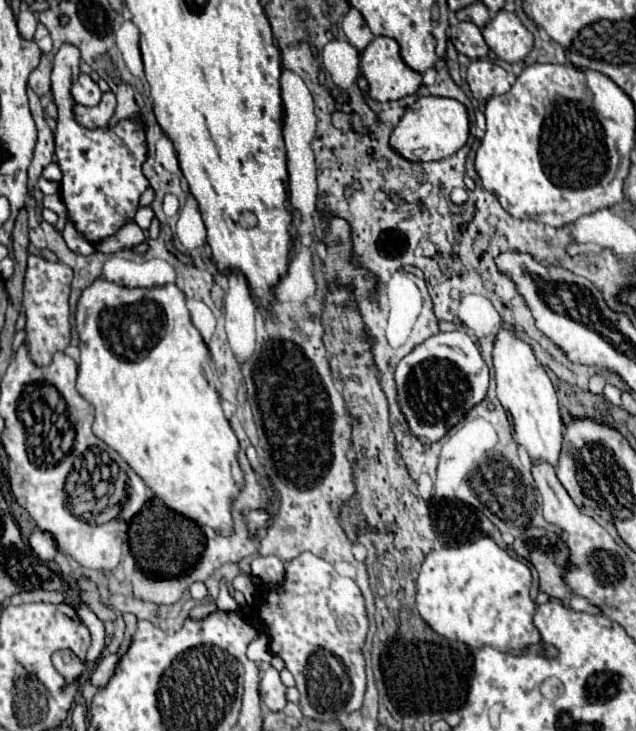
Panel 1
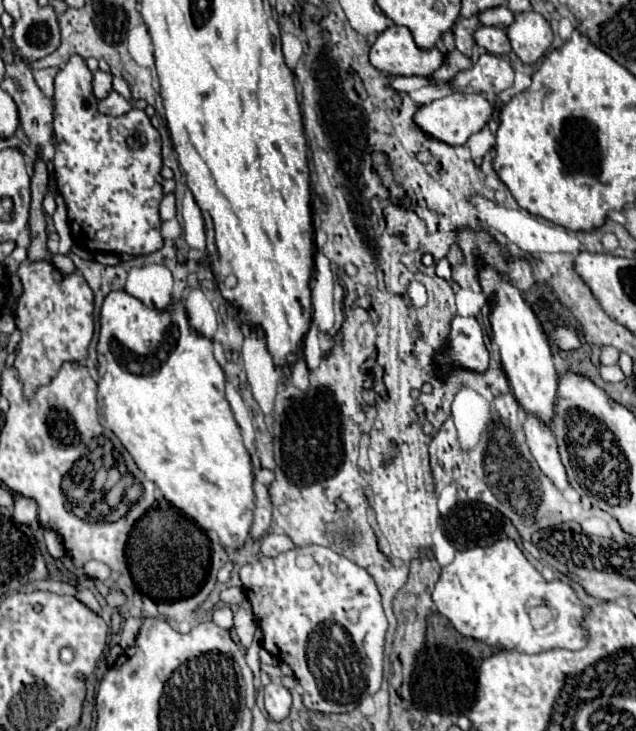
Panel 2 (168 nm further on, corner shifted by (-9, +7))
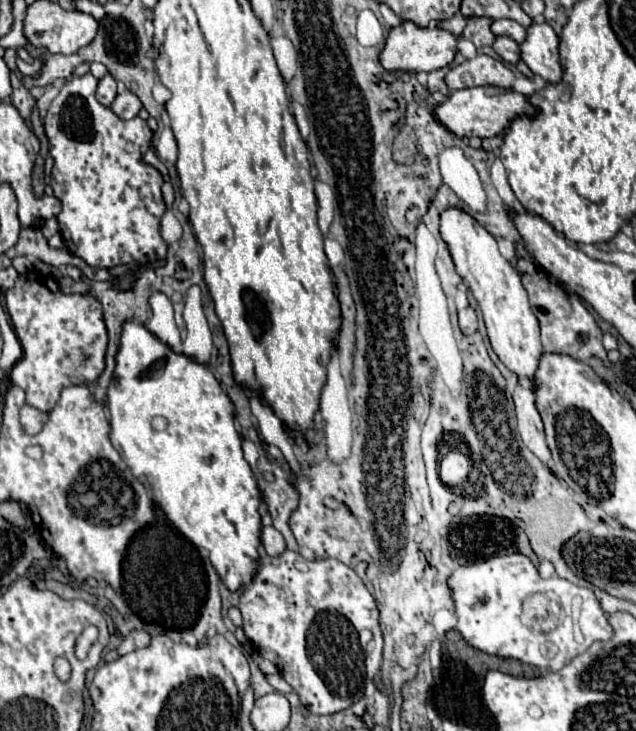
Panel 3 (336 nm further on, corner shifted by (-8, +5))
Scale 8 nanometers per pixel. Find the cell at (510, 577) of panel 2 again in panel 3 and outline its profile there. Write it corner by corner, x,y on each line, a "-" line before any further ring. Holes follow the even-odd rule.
452,547
451,554
439,558
451,571
447,584
449,584
451,596
453,596
455,618
457,619
456,627
453,630
458,631
463,636
463,640
467,644
471,644
473,648
493,654
493,656
501,656
501,658
515,658
519,662
525,662
525,664
531,664
537,668
559,670
567,662
571,662
571,658
583,654
593,642
597,642
597,640
605,642
611,638
613,630
607,624
607,618
589,588
575,586
569,580
563,580
557,576
543,580
537,574
537,568
531,564
531,560
519,552
494,554
486,560
464,565
455,560
455,555
-
445,556
452,556
455,563
447,560
-
525,598
527,598
527,626
521,622
-
523,652
527,652
527,654
523,654

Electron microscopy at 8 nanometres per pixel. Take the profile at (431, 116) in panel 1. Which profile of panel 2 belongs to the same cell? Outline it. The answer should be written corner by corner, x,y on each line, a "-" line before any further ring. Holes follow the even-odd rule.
454,92
446,98
420,106
420,110
416,112
416,124
426,134
430,134
446,144
458,146
458,144
464,144
472,134
480,132
492,120
492,114
494,114
494,104
486,96
474,94
474,92

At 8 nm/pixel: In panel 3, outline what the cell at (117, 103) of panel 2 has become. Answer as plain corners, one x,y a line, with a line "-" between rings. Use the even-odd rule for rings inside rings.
123,90
121,94
117,94
115,102
113,102
109,108
111,108
119,118
129,120
129,118
135,118
135,116
137,116
137,112
141,110
141,102
139,102
139,98
137,98
133,92

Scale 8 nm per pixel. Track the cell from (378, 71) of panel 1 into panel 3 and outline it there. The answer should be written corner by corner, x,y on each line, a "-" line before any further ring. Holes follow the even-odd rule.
403,22
397,28
389,30
389,36
385,40
385,46
379,54
379,62
389,72
433,72
453,62
455,58
455,44
457,38
449,34
447,30
441,30
437,26
431,28
417,28
413,22

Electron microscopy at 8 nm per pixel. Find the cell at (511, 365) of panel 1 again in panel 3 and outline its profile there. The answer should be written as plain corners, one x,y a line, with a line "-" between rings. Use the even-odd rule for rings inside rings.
449,208
441,214
441,238
449,244
457,274
465,280
475,300
479,302
495,354
519,378
533,382
539,360
543,356
543,346
539,340
539,322
529,306
527,292
521,284
519,274
501,256
497,240
463,210

